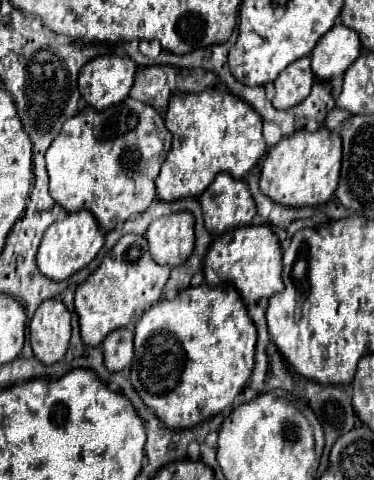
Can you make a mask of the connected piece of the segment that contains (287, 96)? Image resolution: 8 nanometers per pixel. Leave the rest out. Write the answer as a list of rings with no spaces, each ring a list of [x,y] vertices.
[[[303,57],[295,61],[295,65],[289,65],[277,79],[275,79],[275,97],[273,105],[275,109],[289,109],[299,105],[307,99],[307,93],[311,93],[313,85],[313,71],[309,57]]]

